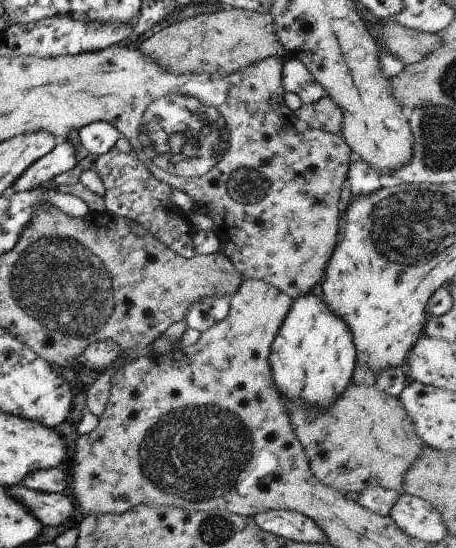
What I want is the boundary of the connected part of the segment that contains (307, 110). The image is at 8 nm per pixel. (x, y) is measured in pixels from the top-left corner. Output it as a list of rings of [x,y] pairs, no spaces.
[[[324,97],[314,103],[302,104],[295,114],[300,121],[306,122],[311,128],[333,134],[341,133],[343,111],[330,97]]]

